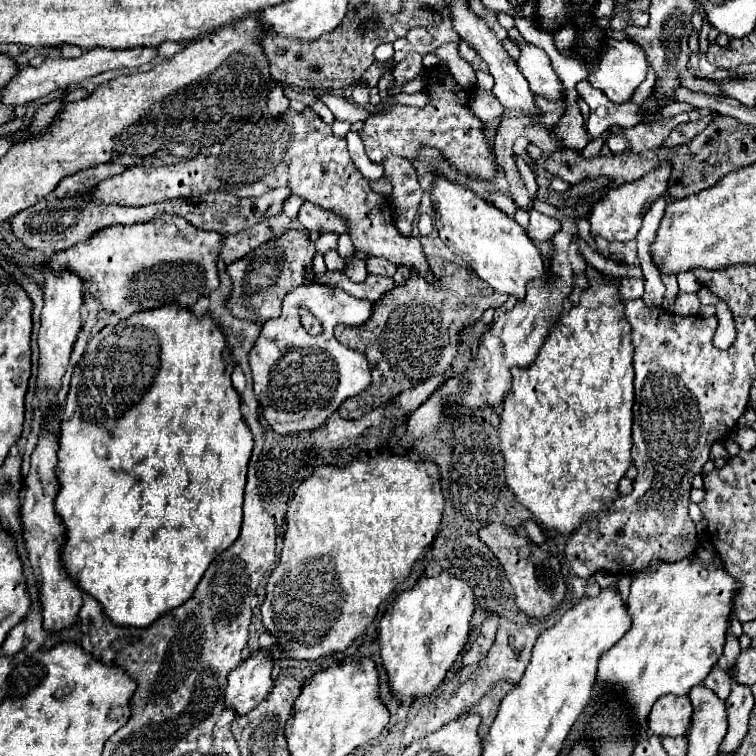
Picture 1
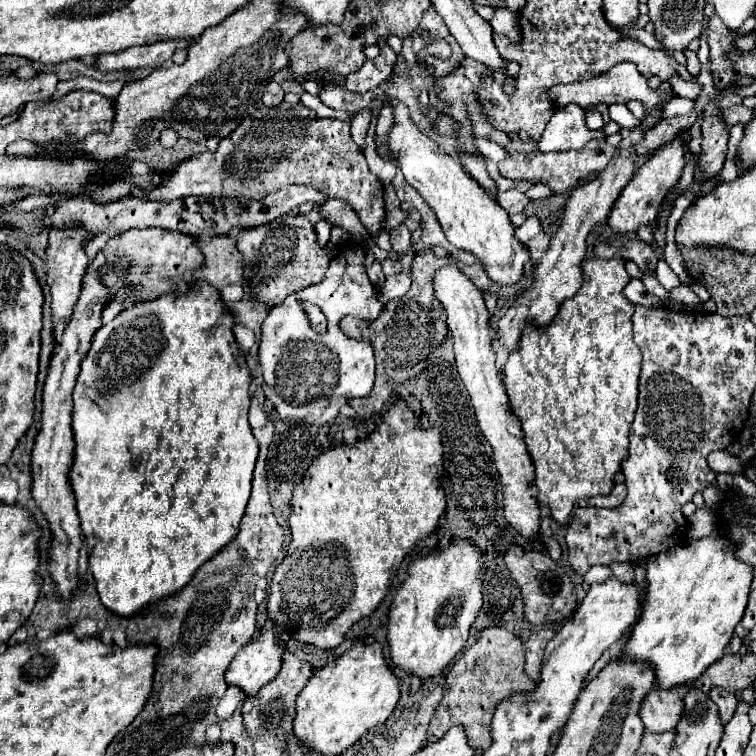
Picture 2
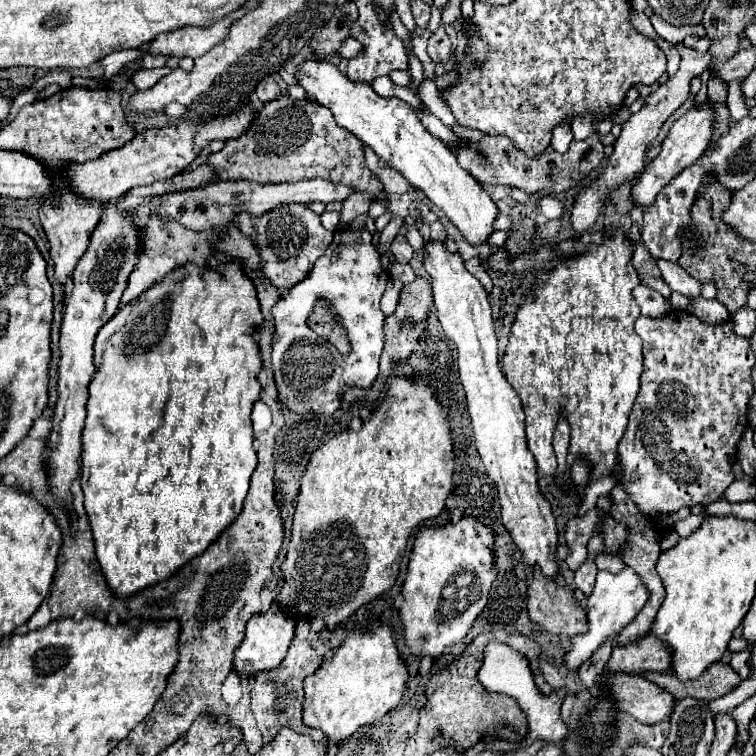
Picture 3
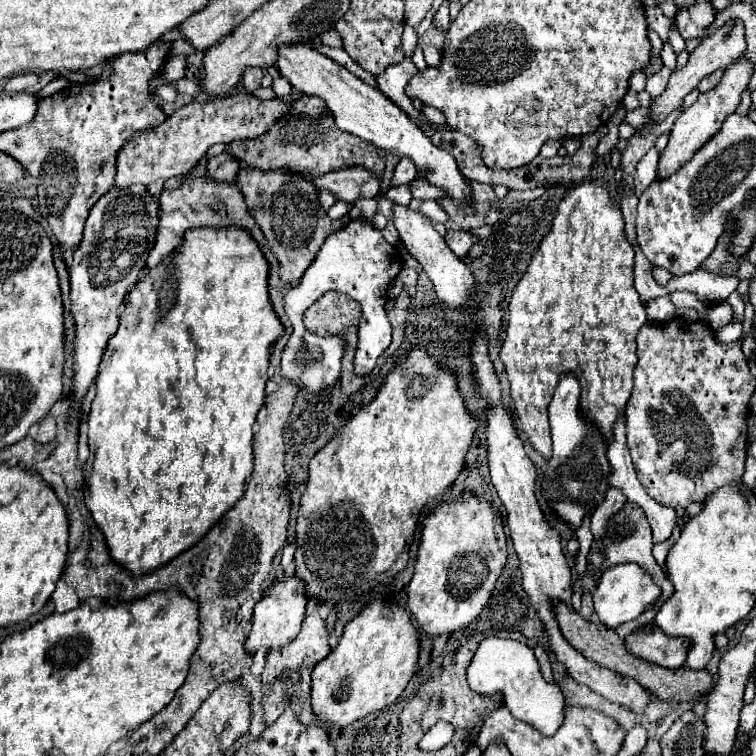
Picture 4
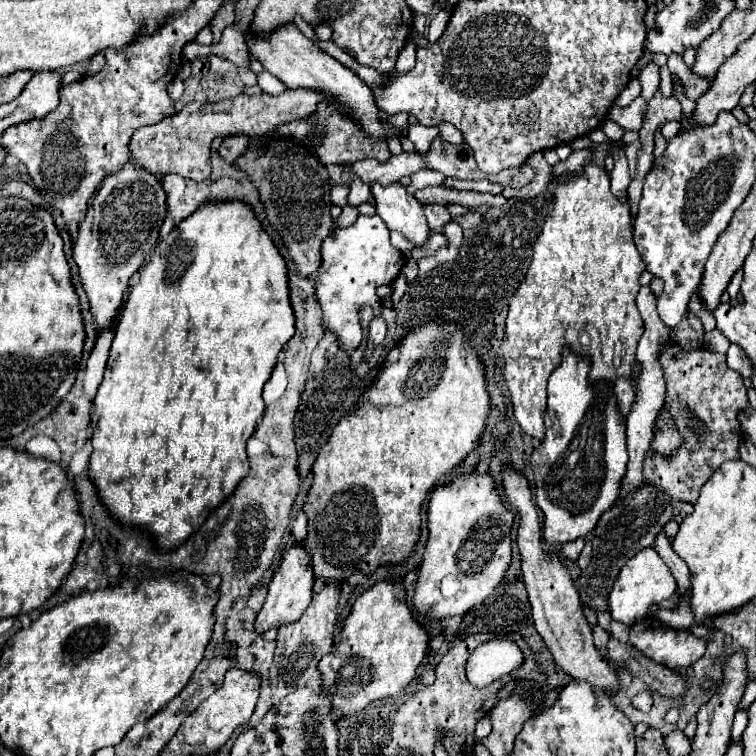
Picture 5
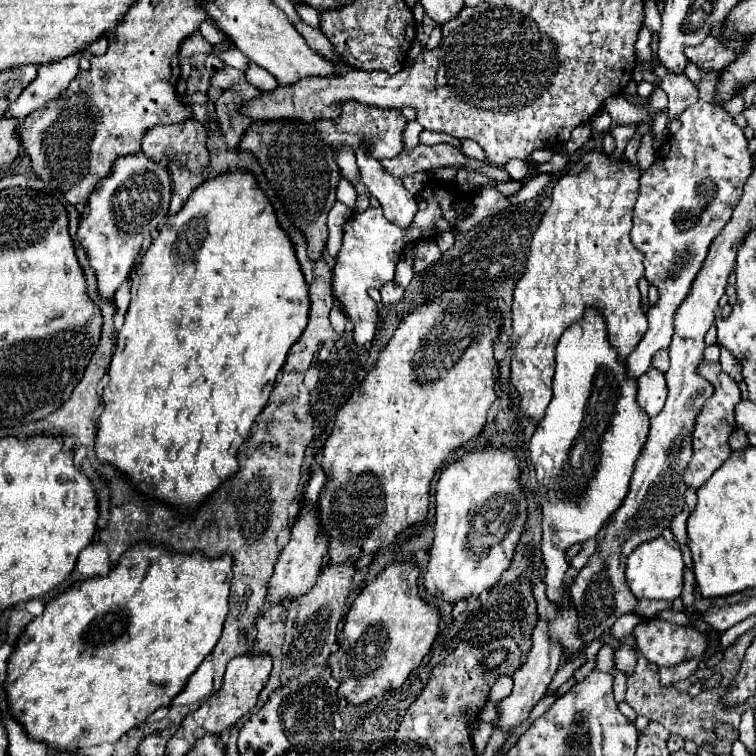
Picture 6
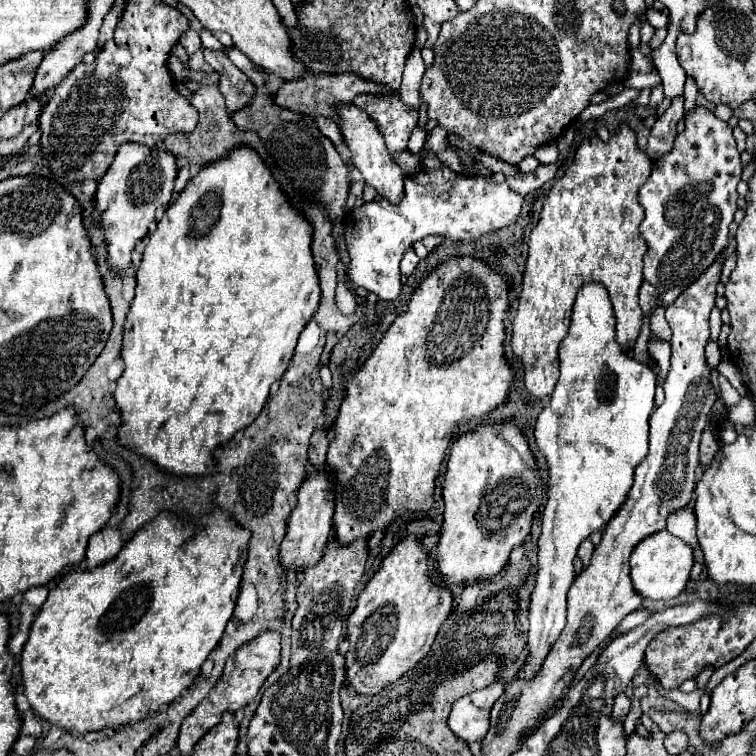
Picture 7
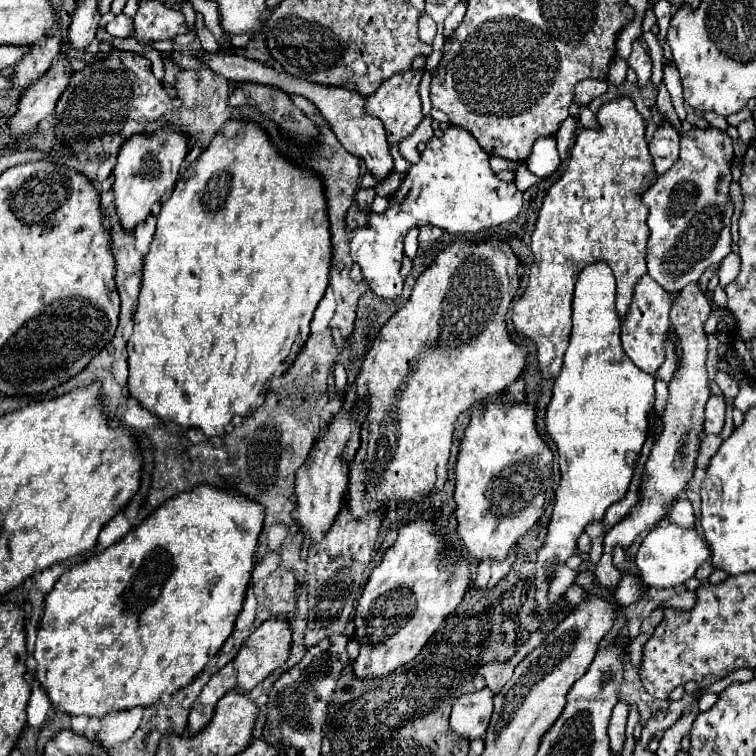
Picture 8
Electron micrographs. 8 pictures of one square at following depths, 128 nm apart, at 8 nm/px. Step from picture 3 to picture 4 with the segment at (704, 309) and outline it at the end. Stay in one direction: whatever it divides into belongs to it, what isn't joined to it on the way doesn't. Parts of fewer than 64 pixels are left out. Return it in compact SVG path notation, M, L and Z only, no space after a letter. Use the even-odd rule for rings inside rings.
M724 301L720 304L708 307L708 321L709 325L714 330L720 330L723 326L734 322L734 312L728 302Z

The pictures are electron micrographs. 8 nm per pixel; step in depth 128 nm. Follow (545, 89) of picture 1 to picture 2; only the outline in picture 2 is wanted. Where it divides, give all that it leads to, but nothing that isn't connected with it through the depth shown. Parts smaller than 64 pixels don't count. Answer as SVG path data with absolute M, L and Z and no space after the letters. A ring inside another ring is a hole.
M498 8L490 20L490 26L504 36L516 36L516 14L506 8ZM616 64L616 68L608 70L604 76L598 76L596 80L584 80L576 84L562 84L552 88L552 102L558 106L566 106L570 102L576 102L582 108L594 106L594 104L616 104L616 102L630 102L630 100L640 100L644 102L646 108L654 108L658 104L666 104L676 97L672 86L668 82L662 82L658 90L648 88L647 79L638 74L634 64Z

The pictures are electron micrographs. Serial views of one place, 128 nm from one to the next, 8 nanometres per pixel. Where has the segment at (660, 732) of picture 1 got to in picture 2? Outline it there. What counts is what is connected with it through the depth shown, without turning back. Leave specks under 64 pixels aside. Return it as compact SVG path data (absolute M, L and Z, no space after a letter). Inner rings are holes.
M658 690L648 692L640 706L640 720L650 732L674 730L680 712L684 710L684 700L680 690Z

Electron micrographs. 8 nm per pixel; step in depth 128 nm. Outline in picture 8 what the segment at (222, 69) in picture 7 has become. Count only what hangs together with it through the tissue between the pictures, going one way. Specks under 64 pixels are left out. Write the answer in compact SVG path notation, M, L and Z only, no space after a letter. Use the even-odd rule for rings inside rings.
M196 14L196 22L194 22L194 26L196 26L196 36L198 36L202 48L204 48L206 52L220 52L220 46L218 46L218 42L216 42L214 34L206 28L202 14Z

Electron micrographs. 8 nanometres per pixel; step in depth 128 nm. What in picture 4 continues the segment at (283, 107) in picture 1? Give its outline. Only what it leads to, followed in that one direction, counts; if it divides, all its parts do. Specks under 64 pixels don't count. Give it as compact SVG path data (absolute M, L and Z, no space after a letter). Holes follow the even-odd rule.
M248 66L246 72L244 72L244 78L242 78L244 88L246 88L248 92L254 92L256 88L260 88L262 76L264 76L264 70L262 70L262 68L250 68L250 66Z

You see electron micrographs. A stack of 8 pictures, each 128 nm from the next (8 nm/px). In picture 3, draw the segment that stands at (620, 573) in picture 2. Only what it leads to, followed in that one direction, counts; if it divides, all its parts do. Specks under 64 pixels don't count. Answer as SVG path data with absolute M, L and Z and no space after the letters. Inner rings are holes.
M600 554L596 558L598 570L610 570L610 572L620 572L624 568L624 562L616 554Z

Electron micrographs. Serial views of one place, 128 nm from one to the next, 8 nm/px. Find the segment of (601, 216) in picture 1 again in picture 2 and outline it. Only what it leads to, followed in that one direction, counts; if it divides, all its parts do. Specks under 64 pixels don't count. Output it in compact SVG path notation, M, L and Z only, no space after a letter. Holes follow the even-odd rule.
M682 134L676 136L672 142L666 142L662 144L656 154L646 162L642 164L634 178L630 180L630 184L622 190L620 198L616 200L614 208L610 210L610 216L608 216L608 224L610 228L616 232L616 234L630 234L630 232L636 232L636 228L640 224L652 224L652 220L656 220L656 212L660 208L660 200L664 198L664 192L668 192L668 188L676 186L680 176L682 176L682 168L686 164L684 156L690 148L690 138L684 138Z

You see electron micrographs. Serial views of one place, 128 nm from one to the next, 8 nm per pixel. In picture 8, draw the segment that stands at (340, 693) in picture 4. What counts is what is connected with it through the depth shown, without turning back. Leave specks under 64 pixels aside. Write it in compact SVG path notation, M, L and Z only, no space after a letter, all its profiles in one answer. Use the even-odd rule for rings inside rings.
M414 520L398 530L398 540L390 550L386 550L382 562L370 574L356 606L354 622L356 622L356 638L360 642L360 654L354 660L354 674L358 678L382 678L394 672L398 666L410 662L430 640L434 630L462 602L466 590L470 588L470 558L466 552L458 552L456 556L454 552L452 554L448 552L446 560L444 550L446 550L446 540L438 534L438 528L432 520Z

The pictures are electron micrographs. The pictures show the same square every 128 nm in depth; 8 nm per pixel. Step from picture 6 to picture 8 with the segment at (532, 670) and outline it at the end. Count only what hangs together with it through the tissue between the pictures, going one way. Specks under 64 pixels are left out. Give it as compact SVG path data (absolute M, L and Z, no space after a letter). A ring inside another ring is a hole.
M594 262L582 268L574 288L572 308L574 308L572 314L574 328L570 336L570 346L564 356L562 372L554 382L554 396L546 412L546 434L550 436L550 442L558 450L562 482L556 490L556 506L548 526L548 540L540 548L536 562L538 568L536 602L538 602L538 616L542 622L552 616L548 608L554 608L554 604L550 604L546 598L548 596L546 562L550 558L558 558L560 564L564 564L570 556L578 554L576 540L584 532L584 526L594 520L602 520L608 506L624 498L628 484L632 480L636 458L640 456L640 450L646 440L648 412L654 406L654 378L646 372L640 372L640 368L634 366L634 362L626 356L620 344L620 318L616 314L616 282L606 262Z

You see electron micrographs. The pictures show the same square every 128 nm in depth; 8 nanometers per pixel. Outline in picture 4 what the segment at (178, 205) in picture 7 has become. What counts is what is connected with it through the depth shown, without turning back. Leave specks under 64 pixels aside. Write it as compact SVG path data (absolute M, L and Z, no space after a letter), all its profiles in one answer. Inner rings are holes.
M198 226L198 228L190 228L184 234L184 242L176 248L174 254L170 254L166 260L162 260L158 266L154 266L146 278L142 278L128 294L126 300L126 310L120 316L120 326L118 332L112 336L112 340L108 342L108 348L102 356L100 368L98 368L98 378L96 378L96 396L92 400L92 410L88 416L88 444L90 444L90 458L88 458L88 466L90 466L90 474L86 478L86 486L84 486L84 498L86 498L86 506L92 512L92 518L96 520L96 524L102 528L104 538L108 540L108 548L112 552L112 556L116 556L116 560L120 560L120 564L124 564L126 568L132 568L132 572L148 572L148 568L158 568L160 564L166 564L168 560L172 560L172 556L178 556L180 552L192 548L192 544L196 544L196 540L200 540L200 536L204 536L204 532L208 532L208 528L212 524L216 524L216 520L220 520L220 516L232 508L232 504L236 500L240 500L240 496L244 494L244 484L248 480L248 476L252 474L252 426L256 422L256 414L258 410L264 406L264 386L268 380L268 360L270 360L270 346L284 334L284 326L280 322L280 318L276 316L272 302L270 302L270 294L268 294L268 260L262 254L258 242L250 236L250 232L242 226L222 226L222 228L214 228L214 226Z

